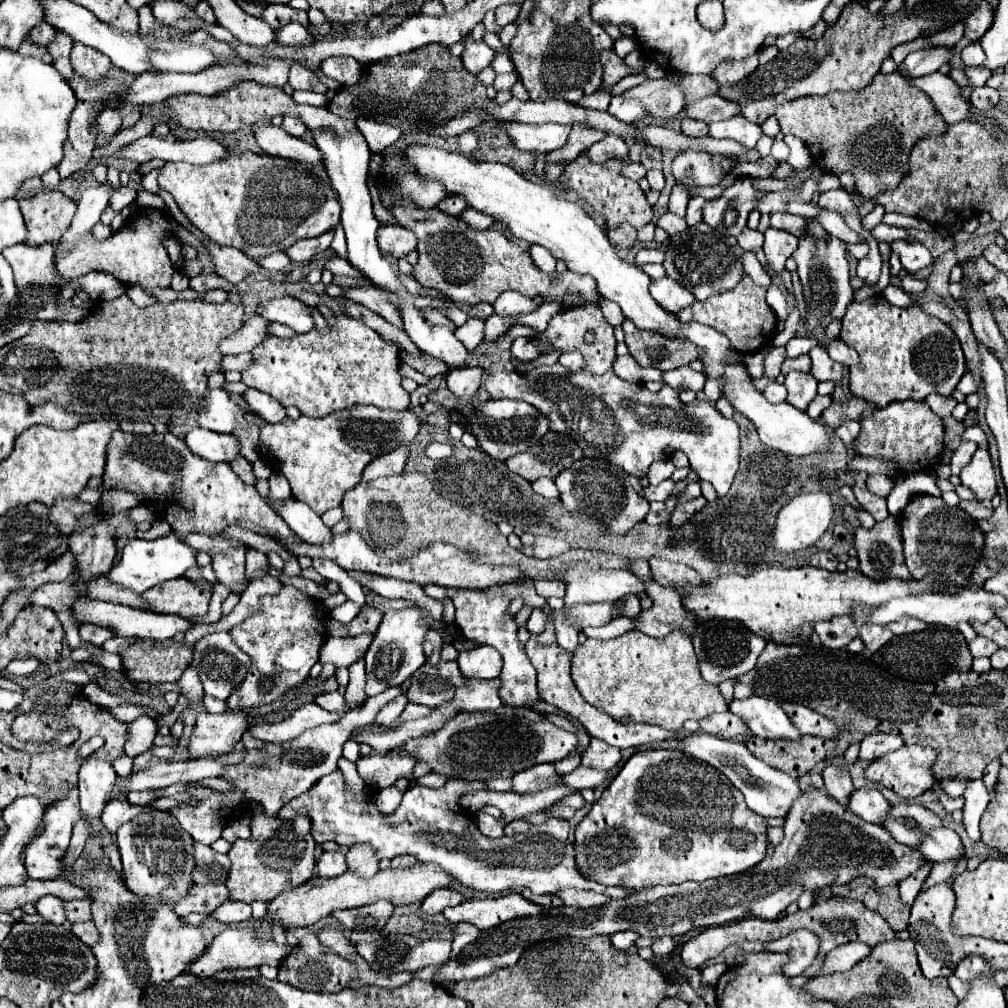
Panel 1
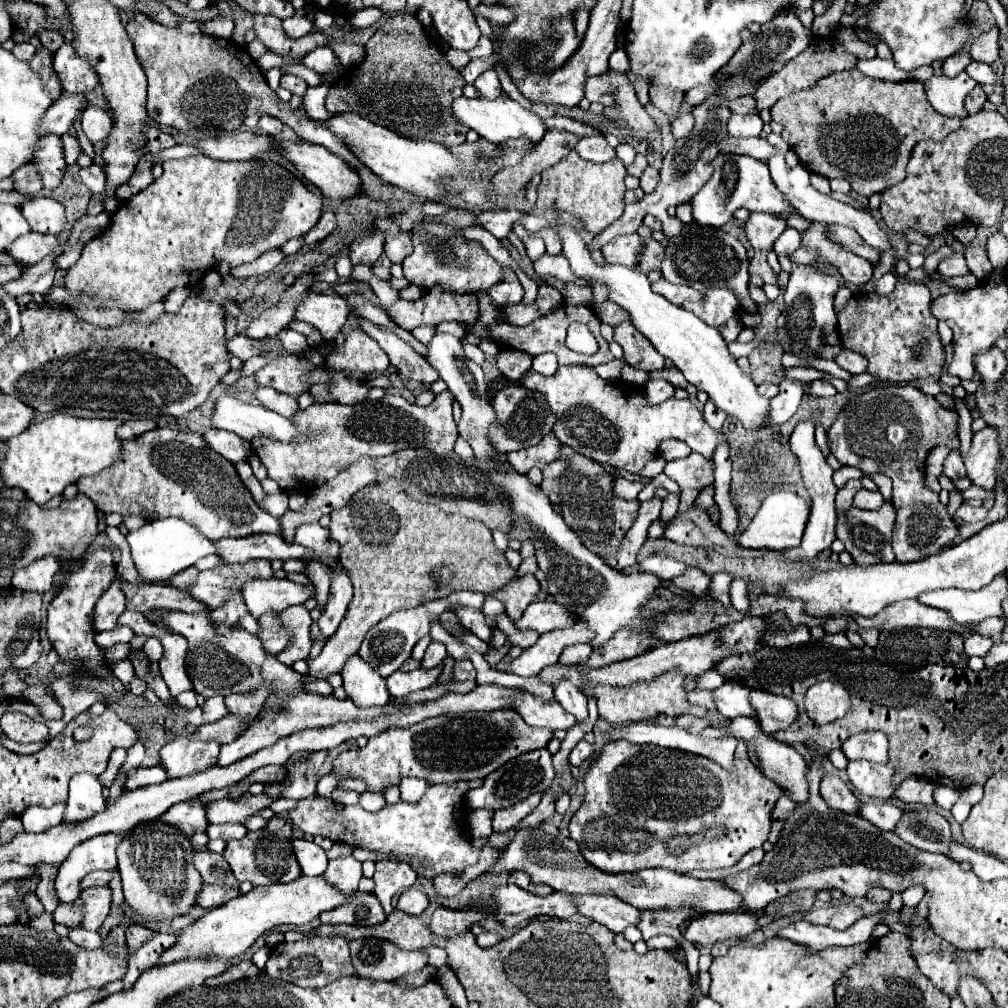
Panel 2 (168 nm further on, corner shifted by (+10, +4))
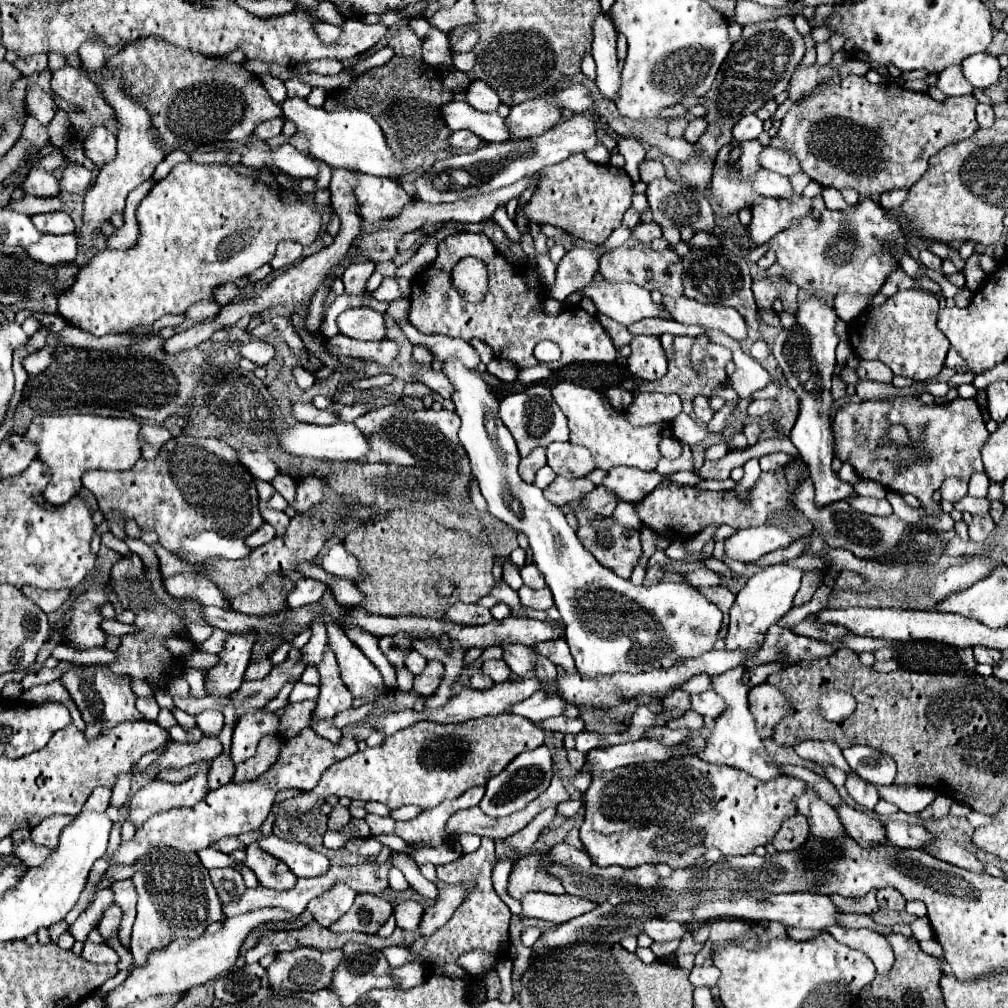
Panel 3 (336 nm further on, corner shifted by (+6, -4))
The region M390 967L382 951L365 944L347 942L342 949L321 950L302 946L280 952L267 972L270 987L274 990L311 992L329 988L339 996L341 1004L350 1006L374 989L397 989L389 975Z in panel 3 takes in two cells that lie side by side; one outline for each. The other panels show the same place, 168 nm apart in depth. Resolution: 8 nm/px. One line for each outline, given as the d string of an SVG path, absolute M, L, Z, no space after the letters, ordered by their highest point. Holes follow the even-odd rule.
M347 942L342 945L342 953L342 960L331 975L329 989L339 996L344 1006L355 1004L357 1000L362 999L362 996L374 989L397 989L397 984L389 975L391 966L382 951L365 946L365 944Z
M306 946L280 952L267 969L270 987L278 991L292 992L311 992L329 988L331 975L342 957L342 949L321 950Z

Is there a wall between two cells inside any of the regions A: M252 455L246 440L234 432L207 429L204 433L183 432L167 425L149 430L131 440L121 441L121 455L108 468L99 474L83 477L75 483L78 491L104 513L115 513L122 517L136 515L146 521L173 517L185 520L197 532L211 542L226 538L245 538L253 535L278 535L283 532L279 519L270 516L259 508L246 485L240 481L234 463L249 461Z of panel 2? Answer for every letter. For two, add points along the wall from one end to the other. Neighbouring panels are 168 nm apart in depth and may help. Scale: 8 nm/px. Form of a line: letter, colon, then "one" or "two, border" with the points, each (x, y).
A: two, border (201, 433), (200, 435), (208, 447), (233, 463)

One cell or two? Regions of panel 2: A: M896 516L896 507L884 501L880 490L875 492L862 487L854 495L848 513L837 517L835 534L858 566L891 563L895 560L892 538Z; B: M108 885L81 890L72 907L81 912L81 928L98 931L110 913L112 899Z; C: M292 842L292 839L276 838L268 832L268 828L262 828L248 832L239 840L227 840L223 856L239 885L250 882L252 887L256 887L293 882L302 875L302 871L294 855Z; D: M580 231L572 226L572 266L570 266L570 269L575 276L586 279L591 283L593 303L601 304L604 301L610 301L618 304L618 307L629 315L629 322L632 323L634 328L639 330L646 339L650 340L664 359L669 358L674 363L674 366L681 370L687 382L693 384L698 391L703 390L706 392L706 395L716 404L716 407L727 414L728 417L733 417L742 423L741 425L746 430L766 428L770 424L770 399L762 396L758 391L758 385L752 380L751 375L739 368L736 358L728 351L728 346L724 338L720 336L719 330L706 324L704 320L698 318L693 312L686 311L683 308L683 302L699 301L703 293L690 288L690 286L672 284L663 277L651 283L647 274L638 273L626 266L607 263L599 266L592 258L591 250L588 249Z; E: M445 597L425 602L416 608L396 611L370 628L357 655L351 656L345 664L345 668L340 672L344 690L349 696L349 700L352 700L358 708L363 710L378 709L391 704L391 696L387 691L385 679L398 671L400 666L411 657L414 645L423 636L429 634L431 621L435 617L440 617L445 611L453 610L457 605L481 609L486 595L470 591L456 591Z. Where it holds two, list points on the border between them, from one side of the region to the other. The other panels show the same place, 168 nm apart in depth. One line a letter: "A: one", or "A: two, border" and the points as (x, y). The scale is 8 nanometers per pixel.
A: two, border (885, 502), (872, 510), (853, 506)
B: one
C: one
D: two, border (651, 283), (650, 288), (655, 293), (660, 293), (669, 301), (682, 307)
E: two, border (356, 655), (376, 670), (384, 679)

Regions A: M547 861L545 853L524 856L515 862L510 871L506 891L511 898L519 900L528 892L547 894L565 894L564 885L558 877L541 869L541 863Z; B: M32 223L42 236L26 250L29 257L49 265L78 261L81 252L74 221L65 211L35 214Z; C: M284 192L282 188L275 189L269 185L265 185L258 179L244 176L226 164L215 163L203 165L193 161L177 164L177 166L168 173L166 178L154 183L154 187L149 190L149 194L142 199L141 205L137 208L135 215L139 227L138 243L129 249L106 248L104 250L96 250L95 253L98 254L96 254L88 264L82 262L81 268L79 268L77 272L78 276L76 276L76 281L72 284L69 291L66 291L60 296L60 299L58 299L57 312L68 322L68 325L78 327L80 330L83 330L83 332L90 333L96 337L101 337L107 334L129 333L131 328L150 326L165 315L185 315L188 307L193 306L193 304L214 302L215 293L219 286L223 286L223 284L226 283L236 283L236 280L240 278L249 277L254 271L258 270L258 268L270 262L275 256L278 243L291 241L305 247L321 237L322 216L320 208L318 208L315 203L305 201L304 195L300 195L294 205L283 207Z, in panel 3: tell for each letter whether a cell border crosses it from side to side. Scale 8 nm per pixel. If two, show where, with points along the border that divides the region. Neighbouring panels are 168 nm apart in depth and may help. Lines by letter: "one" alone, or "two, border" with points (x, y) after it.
A: one
B: two, border (73, 233), (57, 234), (42, 234)
C: one

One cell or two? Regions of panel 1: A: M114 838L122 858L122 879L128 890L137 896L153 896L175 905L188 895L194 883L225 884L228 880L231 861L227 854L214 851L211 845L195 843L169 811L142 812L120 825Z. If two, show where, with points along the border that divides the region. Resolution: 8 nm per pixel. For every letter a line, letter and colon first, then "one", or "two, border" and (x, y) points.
A: two, border (194, 842), (192, 848), (194, 866), (190, 876), (195, 882)

